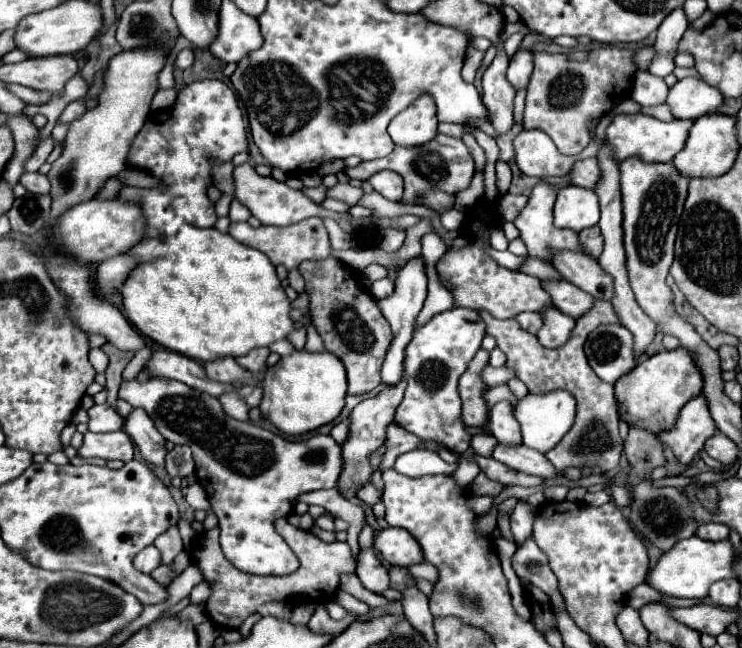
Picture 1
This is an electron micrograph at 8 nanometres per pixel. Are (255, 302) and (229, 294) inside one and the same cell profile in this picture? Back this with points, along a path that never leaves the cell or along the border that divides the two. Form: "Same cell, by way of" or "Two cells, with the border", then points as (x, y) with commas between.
Same cell, by way of (242, 296)

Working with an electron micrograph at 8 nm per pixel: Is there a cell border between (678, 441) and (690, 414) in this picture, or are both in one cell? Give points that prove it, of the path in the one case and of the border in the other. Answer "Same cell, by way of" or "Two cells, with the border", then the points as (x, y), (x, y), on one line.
Same cell, by way of (685, 427)

